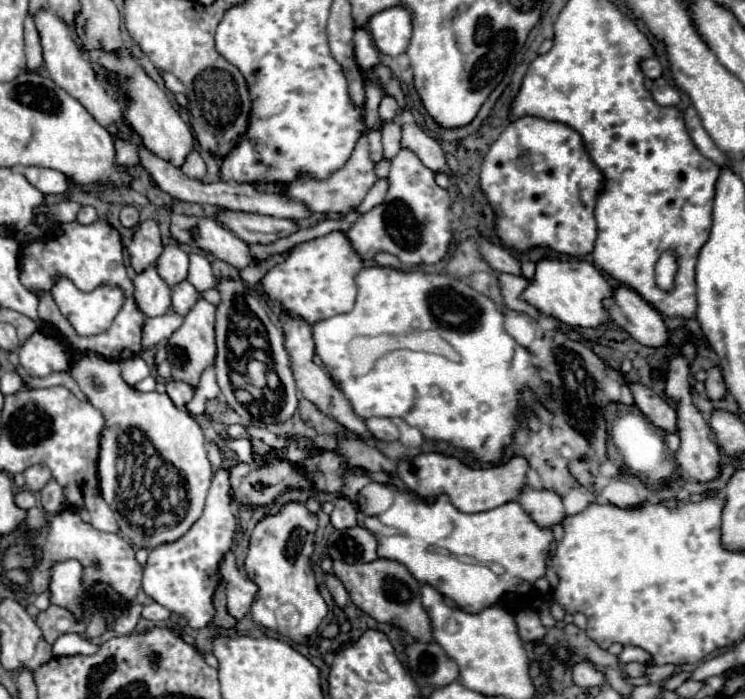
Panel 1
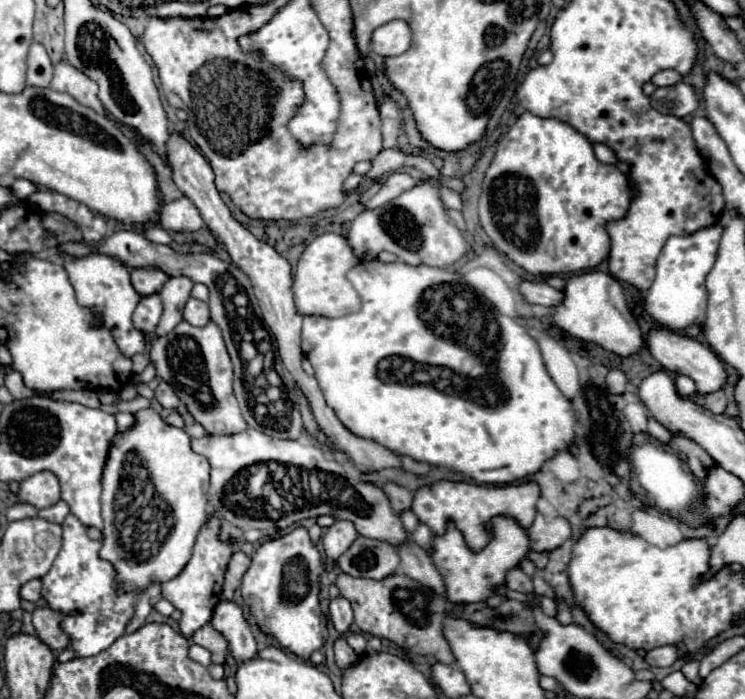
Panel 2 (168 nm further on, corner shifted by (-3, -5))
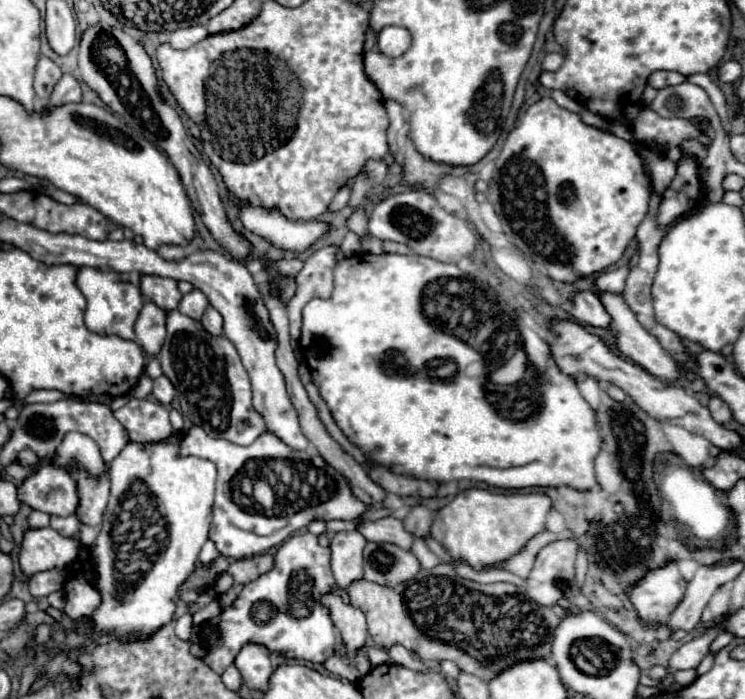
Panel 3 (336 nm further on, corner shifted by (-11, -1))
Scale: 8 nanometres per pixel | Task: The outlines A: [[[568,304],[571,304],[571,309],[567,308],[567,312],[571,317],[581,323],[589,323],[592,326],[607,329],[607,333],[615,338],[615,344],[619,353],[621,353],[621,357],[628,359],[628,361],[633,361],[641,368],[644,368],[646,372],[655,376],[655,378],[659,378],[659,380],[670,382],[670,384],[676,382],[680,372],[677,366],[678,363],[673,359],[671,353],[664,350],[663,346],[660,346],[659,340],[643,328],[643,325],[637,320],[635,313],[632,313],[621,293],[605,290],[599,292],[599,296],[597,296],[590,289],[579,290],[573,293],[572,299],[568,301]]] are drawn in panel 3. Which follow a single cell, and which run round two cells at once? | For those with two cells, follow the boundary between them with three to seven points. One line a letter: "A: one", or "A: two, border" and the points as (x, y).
A: two, border (598, 296), (598, 300), (610, 318), (606, 328)

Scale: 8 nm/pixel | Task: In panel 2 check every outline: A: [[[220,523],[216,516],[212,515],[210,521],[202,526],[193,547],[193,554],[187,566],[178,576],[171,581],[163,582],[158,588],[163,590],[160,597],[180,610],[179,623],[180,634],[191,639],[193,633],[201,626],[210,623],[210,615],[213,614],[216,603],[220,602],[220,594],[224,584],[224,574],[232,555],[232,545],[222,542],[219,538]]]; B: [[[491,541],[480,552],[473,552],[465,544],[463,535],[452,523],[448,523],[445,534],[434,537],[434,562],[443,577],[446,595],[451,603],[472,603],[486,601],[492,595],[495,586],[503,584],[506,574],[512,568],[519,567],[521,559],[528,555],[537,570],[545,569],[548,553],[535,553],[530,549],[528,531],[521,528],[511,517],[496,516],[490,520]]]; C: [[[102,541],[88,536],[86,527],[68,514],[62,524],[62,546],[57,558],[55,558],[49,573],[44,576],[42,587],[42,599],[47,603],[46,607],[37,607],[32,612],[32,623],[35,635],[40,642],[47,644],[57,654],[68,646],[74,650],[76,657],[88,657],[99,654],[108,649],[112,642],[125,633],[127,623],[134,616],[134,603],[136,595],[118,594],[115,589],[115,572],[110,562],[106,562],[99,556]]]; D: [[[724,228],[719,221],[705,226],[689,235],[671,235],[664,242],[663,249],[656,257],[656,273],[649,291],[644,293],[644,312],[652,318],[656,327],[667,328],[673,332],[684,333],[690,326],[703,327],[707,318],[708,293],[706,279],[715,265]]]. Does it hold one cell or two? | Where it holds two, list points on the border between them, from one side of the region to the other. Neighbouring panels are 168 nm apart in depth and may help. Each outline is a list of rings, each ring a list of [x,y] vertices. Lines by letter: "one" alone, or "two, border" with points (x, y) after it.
A: one
B: one
C: two, border (47, 607), (58, 611), (62, 616), (59, 627), (70, 640), (70, 646)
D: one

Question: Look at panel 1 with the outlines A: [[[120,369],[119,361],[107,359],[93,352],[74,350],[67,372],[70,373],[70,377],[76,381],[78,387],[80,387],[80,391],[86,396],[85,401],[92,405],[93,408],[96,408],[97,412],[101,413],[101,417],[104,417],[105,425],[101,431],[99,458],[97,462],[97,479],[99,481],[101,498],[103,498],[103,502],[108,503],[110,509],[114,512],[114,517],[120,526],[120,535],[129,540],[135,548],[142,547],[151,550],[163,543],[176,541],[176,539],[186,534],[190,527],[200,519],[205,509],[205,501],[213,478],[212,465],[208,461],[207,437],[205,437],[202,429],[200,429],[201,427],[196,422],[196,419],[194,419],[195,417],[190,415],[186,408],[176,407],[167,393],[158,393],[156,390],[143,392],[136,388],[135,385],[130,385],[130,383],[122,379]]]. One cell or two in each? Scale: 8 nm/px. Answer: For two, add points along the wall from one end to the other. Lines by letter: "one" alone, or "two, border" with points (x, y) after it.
A: one

